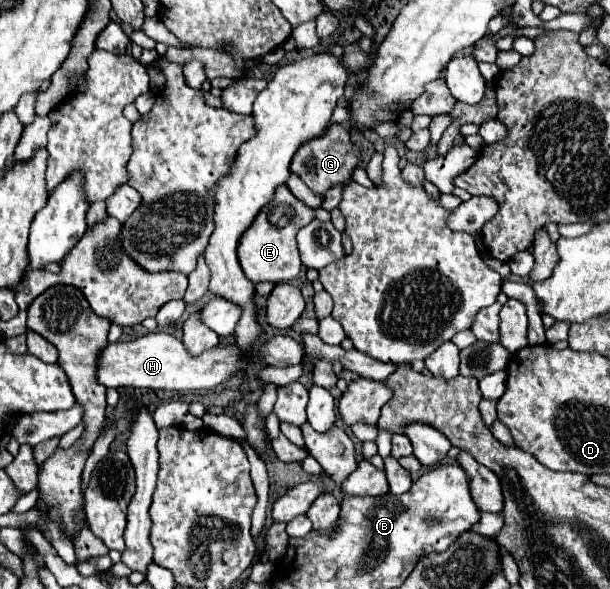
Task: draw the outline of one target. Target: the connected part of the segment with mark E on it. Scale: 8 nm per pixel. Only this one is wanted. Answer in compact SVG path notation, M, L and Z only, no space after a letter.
M281 185L275 191L273 201L261 209L261 213L255 217L255 223L243 233L239 241L237 255L247 279L251 279L253 283L267 281L273 285L297 279L301 271L301 259L299 259L295 235L301 227L309 225L313 219L315 219L313 209L303 205L299 199L293 197L293 193L287 187Z

